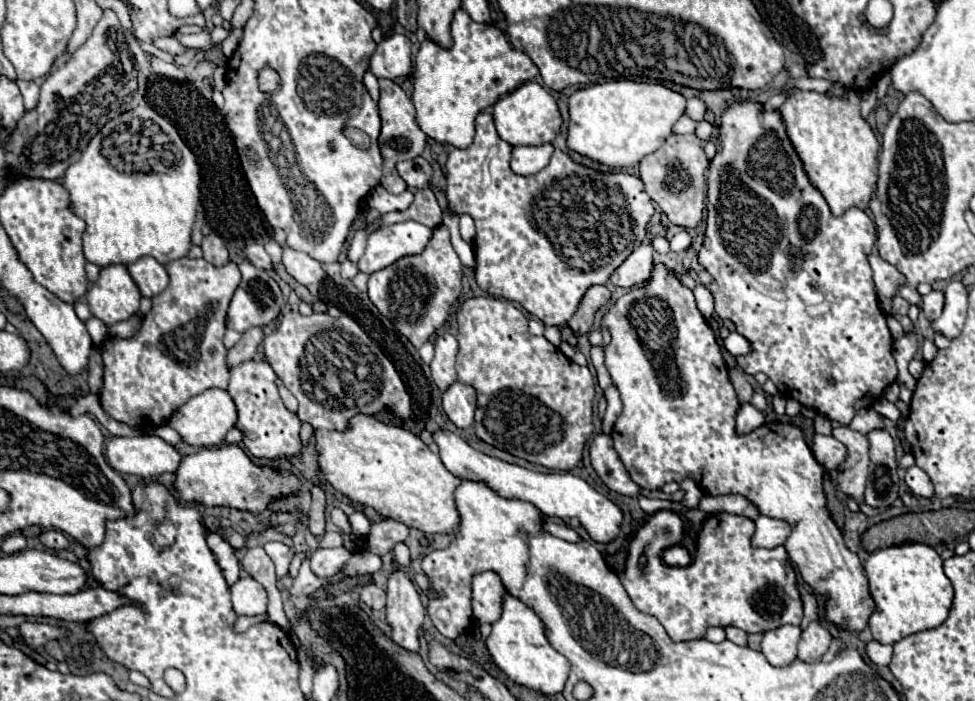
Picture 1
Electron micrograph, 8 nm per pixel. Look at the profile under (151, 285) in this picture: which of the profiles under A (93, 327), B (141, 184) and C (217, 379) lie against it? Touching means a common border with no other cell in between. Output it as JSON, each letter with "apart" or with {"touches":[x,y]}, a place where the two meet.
{"A":"apart","B":{"touches":[147,255]},"C":{"touches":[167,284]}}

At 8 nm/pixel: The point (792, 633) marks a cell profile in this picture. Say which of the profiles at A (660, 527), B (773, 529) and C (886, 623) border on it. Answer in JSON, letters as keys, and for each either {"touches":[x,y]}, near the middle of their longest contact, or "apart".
{"A":{"touches":[779,627]},"B":"apart","C":"apart"}

